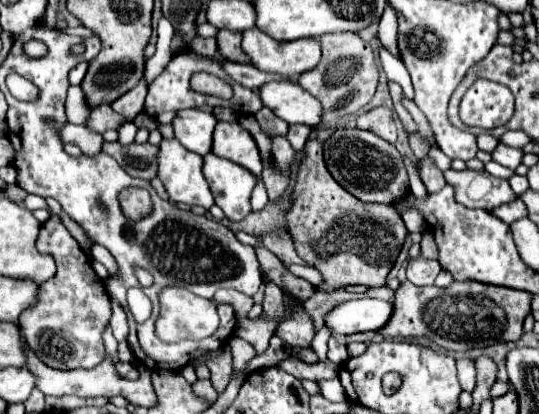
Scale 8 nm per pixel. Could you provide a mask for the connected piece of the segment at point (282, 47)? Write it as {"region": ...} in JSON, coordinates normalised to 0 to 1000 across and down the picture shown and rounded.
{"region":[[[473,65],[451,80],[447,114],[477,167],[525,186],[555,186],[558,176],[588,162],[596,143],[596,114],[588,89],[518,104]]]}

